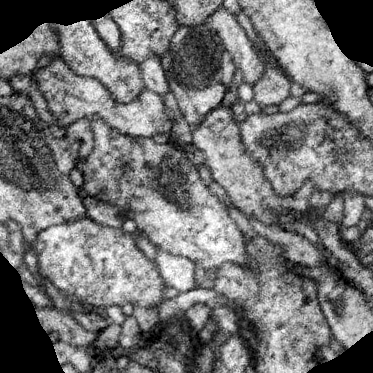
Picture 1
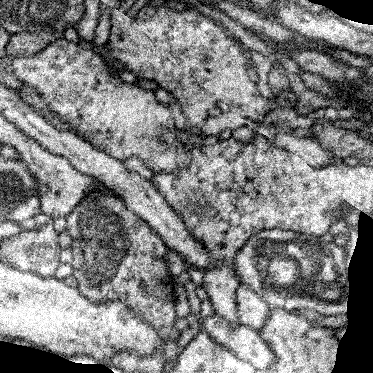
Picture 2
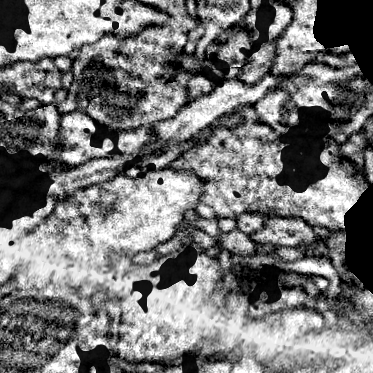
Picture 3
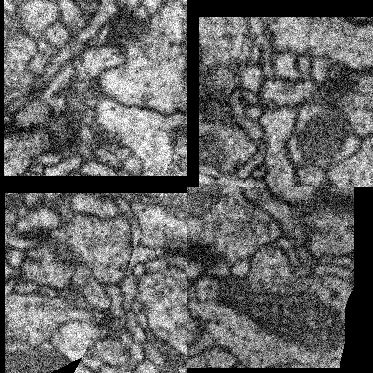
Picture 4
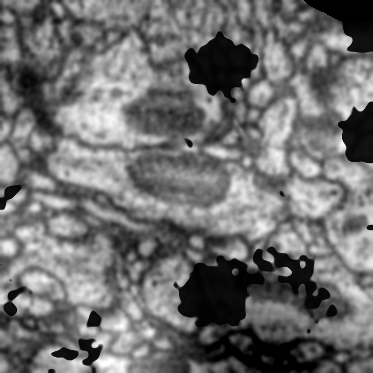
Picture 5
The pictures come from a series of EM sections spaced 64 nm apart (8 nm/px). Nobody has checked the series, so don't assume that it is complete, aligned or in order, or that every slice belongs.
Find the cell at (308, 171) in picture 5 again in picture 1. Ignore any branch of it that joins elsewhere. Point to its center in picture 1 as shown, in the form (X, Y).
(154, 79)

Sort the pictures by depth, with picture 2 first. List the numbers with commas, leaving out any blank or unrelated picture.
2, 3, 1, 4, 5

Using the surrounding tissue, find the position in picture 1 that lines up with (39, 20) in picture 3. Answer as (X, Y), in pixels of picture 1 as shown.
(318, 54)

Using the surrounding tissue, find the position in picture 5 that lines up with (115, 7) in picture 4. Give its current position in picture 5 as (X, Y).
(72, 49)

